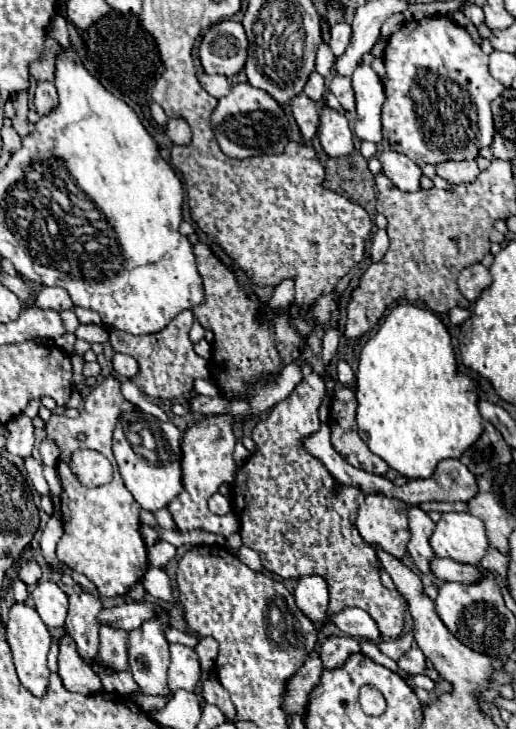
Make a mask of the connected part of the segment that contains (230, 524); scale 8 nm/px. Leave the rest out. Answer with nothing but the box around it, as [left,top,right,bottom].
[167,415,239,535]

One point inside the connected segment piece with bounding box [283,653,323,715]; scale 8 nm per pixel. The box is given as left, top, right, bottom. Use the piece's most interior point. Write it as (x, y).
(298, 688)

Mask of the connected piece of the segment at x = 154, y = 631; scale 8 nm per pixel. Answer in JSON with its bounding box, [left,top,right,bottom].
[129,617,169,695]

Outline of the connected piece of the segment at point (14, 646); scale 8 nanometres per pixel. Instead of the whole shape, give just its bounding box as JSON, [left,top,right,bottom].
[5,603,51,697]

